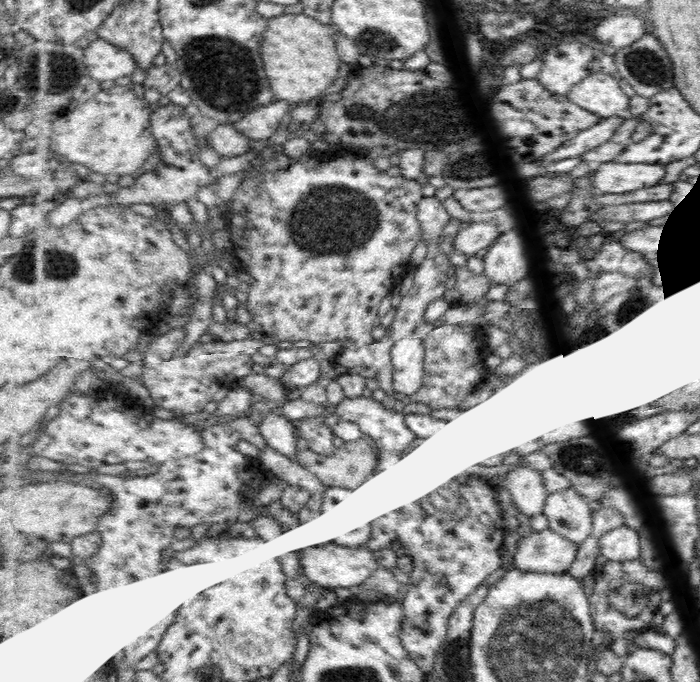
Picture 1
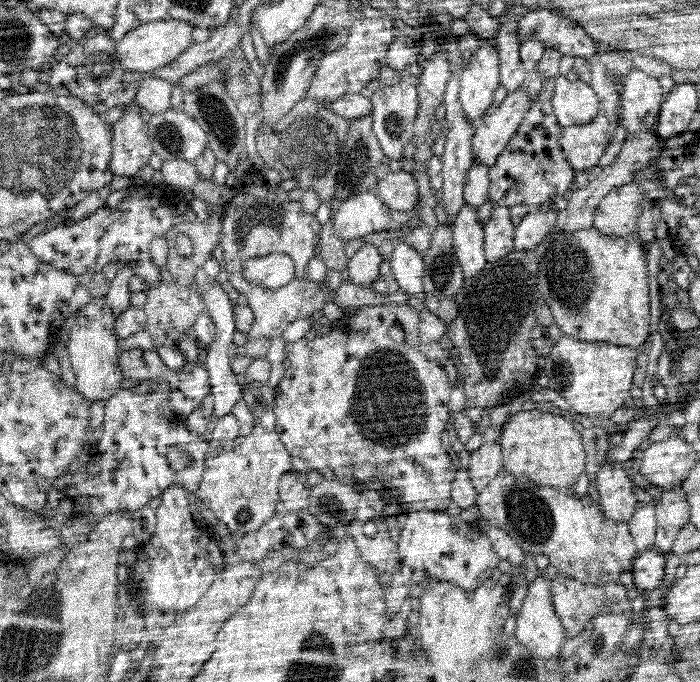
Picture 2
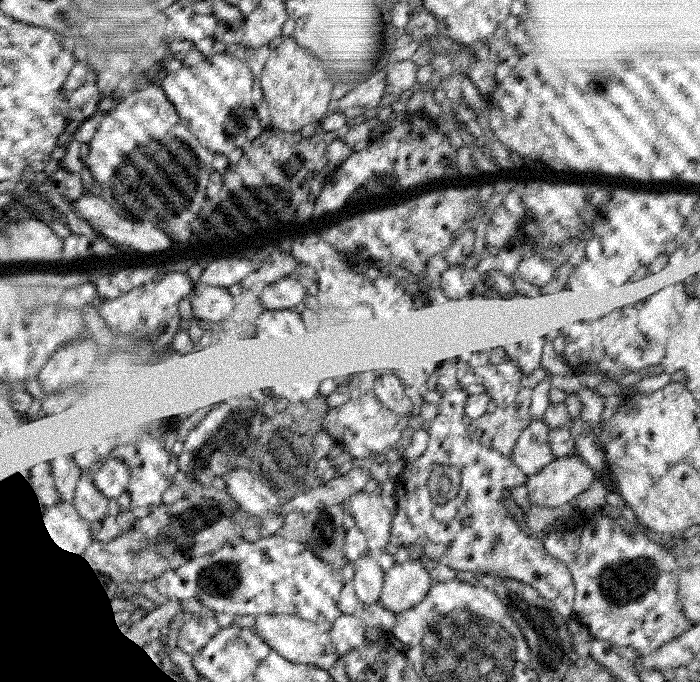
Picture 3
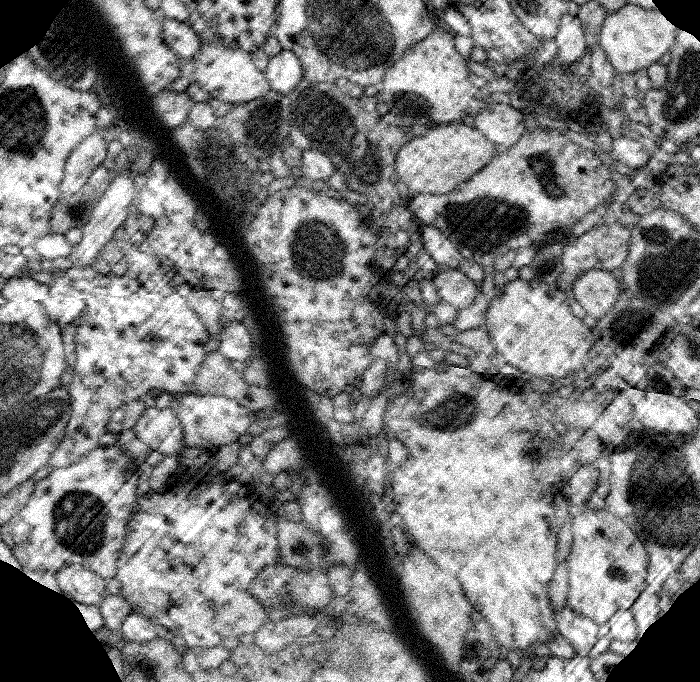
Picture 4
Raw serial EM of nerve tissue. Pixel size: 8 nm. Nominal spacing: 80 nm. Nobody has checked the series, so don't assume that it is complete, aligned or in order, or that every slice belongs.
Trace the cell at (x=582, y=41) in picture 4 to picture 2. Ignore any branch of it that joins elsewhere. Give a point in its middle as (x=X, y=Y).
(x=667, y=464)

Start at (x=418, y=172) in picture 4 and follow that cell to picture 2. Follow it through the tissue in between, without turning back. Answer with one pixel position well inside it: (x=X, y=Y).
(x=538, y=445)

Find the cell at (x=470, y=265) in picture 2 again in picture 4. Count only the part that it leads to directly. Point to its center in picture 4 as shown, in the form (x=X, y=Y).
(x=230, y=75)

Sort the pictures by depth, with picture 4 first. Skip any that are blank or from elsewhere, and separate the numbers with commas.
4, 3, 1, 2

